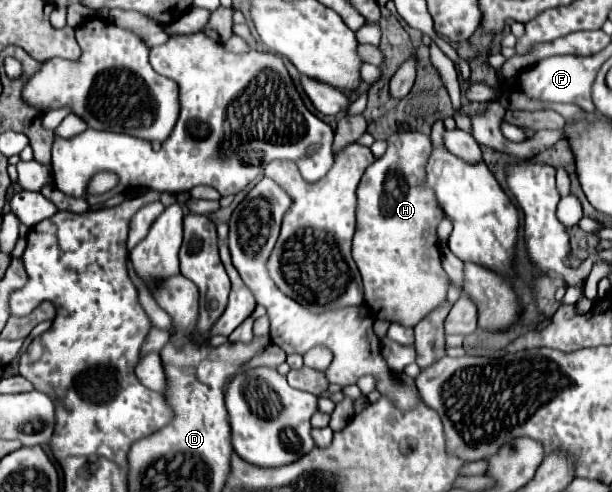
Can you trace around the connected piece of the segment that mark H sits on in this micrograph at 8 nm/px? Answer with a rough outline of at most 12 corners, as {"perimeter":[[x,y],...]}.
{"perimeter":[[387,137],[357,187],[353,259],[379,319],[447,297],[431,139]]}

